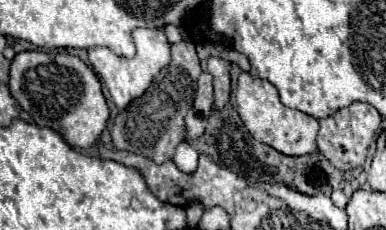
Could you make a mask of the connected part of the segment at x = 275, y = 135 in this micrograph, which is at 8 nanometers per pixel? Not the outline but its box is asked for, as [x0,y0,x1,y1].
[236,72,318,156]

